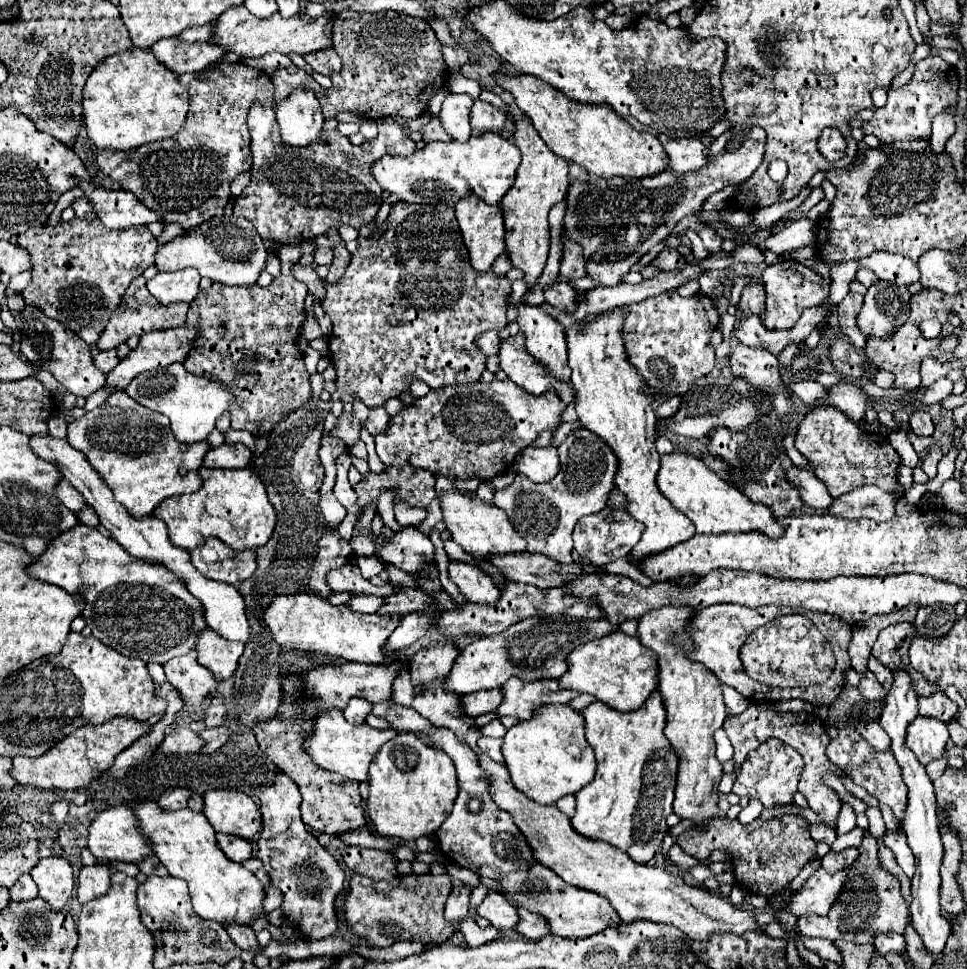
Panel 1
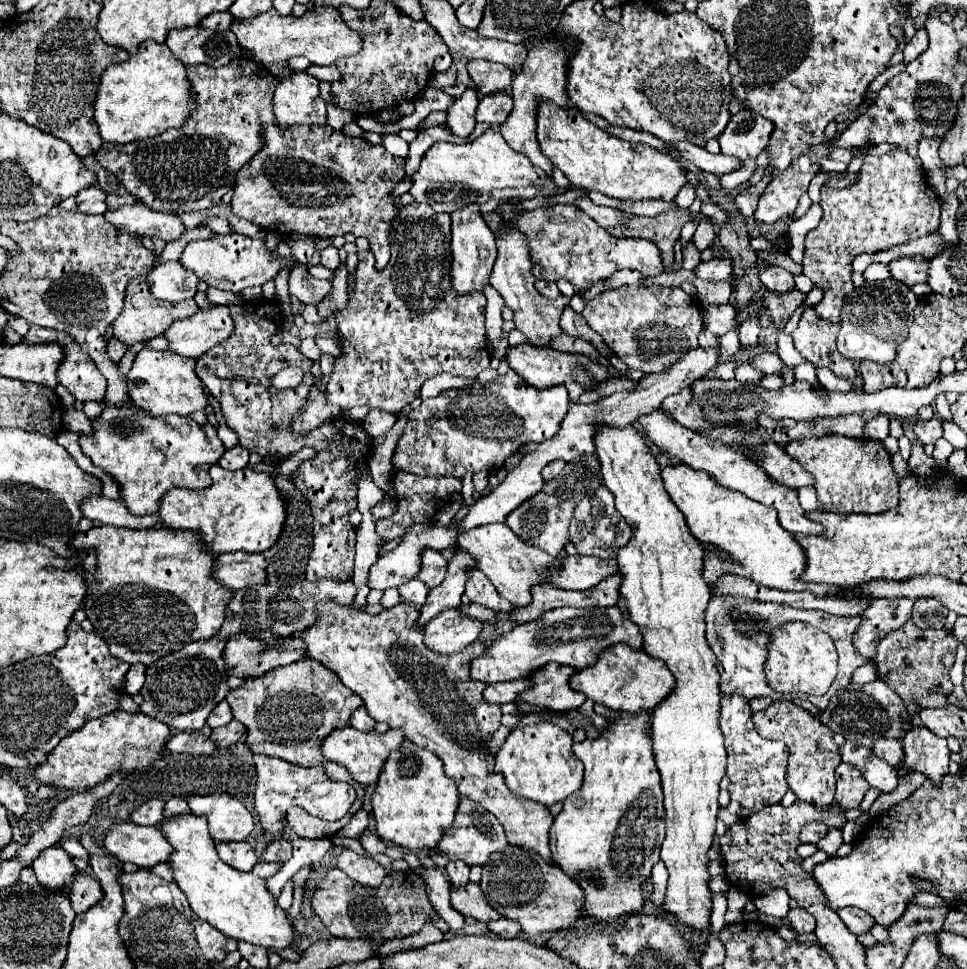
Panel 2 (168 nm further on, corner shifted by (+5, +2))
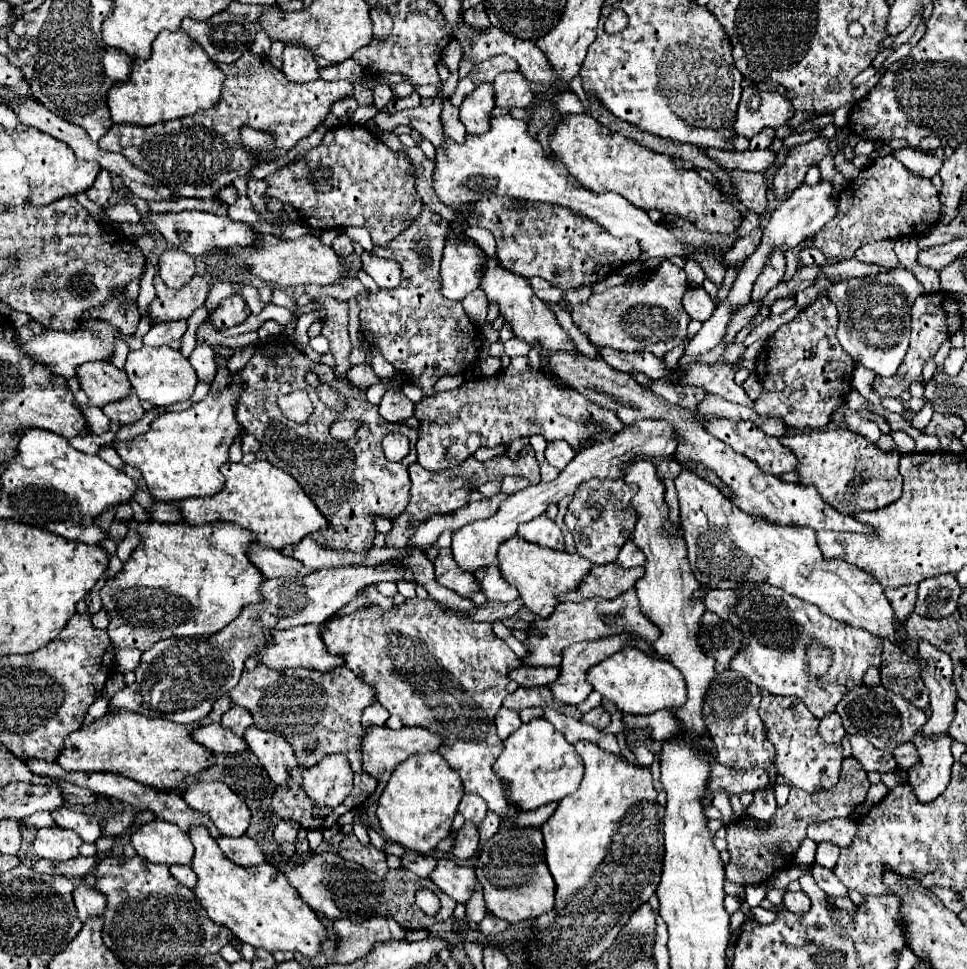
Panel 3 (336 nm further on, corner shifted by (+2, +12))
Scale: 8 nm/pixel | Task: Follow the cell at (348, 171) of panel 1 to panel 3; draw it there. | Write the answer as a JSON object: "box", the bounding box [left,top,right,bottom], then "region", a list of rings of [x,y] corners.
{"box":[265,126,423,246],"region":[[[337,126],[329,130],[323,142],[309,150],[305,158],[289,164],[275,174],[265,178],[269,188],[265,192],[267,198],[277,198],[283,204],[293,204],[299,212],[301,222],[315,230],[331,230],[345,226],[363,226],[371,232],[371,238],[377,246],[387,244],[395,236],[399,236],[413,220],[423,212],[423,202],[415,190],[415,166],[409,162],[407,154],[389,150],[371,130],[363,126]]]}

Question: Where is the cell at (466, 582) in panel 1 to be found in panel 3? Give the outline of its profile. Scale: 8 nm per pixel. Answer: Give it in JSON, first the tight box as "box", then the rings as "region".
{"box":[475,566,519,602],"region":[[[483,566],[479,568],[479,572],[475,572],[475,578],[481,584],[483,594],[487,596],[487,600],[497,600],[497,602],[513,602],[515,598],[519,598],[519,592],[513,584],[509,584],[497,566]]]}

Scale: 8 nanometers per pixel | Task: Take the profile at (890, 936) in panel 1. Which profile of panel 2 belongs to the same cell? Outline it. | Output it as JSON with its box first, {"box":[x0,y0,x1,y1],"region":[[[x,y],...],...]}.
{"box":[838,908,876,936],"region":[[[844,908],[844,910],[838,910],[838,916],[848,926],[848,930],[852,934],[856,934],[856,936],[870,934],[872,926],[876,924],[874,918],[870,914],[866,914],[864,910],[860,910],[860,908]]]}

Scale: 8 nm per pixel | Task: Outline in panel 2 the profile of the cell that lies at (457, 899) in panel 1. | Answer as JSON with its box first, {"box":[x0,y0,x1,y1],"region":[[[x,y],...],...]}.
{"box":[446,862,470,888],"region":[[[448,862],[446,870],[448,870],[450,884],[452,884],[454,888],[464,888],[464,886],[468,884],[468,874],[470,874],[470,868],[468,868],[464,862]]]}

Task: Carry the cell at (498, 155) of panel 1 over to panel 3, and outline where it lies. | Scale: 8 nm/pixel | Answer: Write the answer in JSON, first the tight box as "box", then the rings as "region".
{"box":[433,116,741,268],"region":[[[495,116],[491,120],[489,132],[481,136],[467,136],[465,144],[457,144],[451,138],[445,138],[445,144],[441,150],[437,150],[435,158],[435,178],[433,188],[437,196],[449,206],[455,208],[465,202],[481,200],[483,196],[507,196],[511,200],[529,200],[529,202],[545,202],[553,206],[569,208],[573,214],[581,218],[589,218],[603,226],[611,236],[623,238],[633,236],[639,240],[641,246],[641,260],[655,260],[655,258],[693,258],[697,252],[707,252],[711,256],[717,256],[719,264],[725,268],[741,268],[739,264],[725,264],[725,252],[731,248],[699,248],[691,244],[681,244],[661,222],[649,220],[647,212],[641,208],[631,208],[623,196],[615,192],[605,192],[595,196],[593,192],[587,192],[569,172],[567,168],[551,154],[547,154],[541,144],[529,136],[527,132],[527,120],[519,120],[513,116]]]}

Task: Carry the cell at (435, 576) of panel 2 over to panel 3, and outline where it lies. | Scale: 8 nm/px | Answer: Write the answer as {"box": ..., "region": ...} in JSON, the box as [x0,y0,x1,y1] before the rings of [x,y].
{"box":[435,548,481,598],"region":[[[441,548],[439,550],[439,556],[435,560],[435,580],[441,586],[445,586],[445,588],[449,588],[455,594],[465,596],[465,598],[471,598],[475,592],[481,592],[473,572],[463,572],[455,564],[449,548]]]}

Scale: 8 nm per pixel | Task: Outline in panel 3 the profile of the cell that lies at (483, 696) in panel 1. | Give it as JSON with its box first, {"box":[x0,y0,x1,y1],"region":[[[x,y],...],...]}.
{"box":[509,664,559,686],"region":[[[523,664],[519,670],[513,670],[509,674],[509,678],[513,678],[515,682],[519,682],[521,686],[543,686],[543,684],[551,684],[555,682],[559,676],[559,668],[555,666],[529,666],[529,664]]]}

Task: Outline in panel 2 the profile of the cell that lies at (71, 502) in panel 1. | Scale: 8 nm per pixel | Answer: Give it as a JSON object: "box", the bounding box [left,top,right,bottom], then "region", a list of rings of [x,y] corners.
{"box":[80,496,160,528],"region":[[[92,496],[84,498],[80,502],[80,510],[84,518],[100,520],[102,524],[112,526],[126,526],[126,528],[152,528],[160,524],[158,514],[152,516],[132,516],[128,510],[124,510],[124,504],[120,500],[112,500],[106,496]]]}

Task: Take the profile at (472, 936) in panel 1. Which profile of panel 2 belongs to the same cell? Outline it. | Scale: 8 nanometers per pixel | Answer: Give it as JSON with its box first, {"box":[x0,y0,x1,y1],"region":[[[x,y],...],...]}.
{"box":[422,870,466,932],"region":[[[426,870],[422,874],[422,878],[426,882],[426,892],[428,892],[432,908],[450,926],[450,930],[458,932],[466,924],[466,920],[458,910],[454,910],[454,906],[450,902],[452,884],[448,882],[448,876],[442,874],[440,870]]]}

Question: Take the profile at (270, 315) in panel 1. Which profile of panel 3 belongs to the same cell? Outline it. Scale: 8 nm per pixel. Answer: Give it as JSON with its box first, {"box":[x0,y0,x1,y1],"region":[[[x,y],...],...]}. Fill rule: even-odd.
{"box":[231,354,417,554],"region":[[[255,354],[251,362],[231,378],[231,384],[235,384],[235,380],[247,380],[247,392],[243,392],[239,400],[239,420],[243,420],[243,428],[247,428],[247,432],[261,442],[261,450],[267,454],[267,460],[273,466],[291,474],[305,488],[305,494],[315,502],[319,512],[329,520],[329,528],[311,534],[311,538],[335,550],[351,550],[363,554],[371,548],[373,538],[377,536],[373,516],[395,518],[409,504],[411,480],[407,468],[409,464],[417,462],[415,444],[411,444],[409,456],[405,456],[401,462],[389,462],[381,448],[381,432],[389,432],[389,424],[385,424],[385,420],[377,412],[377,406],[371,404],[361,390],[351,390],[349,382],[337,380],[335,372],[329,366],[315,364],[303,354],[295,360],[289,358],[289,364],[283,358],[289,356],[277,356],[279,362],[269,364],[263,354]],[[309,370],[319,376],[321,384],[327,382],[345,396],[345,412],[335,414],[323,406],[323,402],[317,398],[317,390],[305,382],[305,374]],[[293,390],[309,392],[315,406],[313,422],[309,420],[305,424],[297,424],[281,414],[281,408],[277,406],[277,396],[289,394]],[[337,420],[365,422],[355,432],[351,442],[339,442],[329,434],[331,424]]]}

